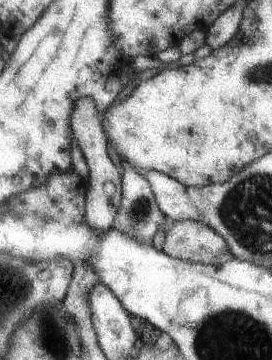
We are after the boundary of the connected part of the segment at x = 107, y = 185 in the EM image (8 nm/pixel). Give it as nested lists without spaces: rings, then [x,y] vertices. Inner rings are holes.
[[[93,96],[76,99],[71,116],[71,128],[74,136],[73,141],[80,146],[90,168],[88,211],[84,215],[85,224],[91,226],[93,230],[109,232],[121,202],[121,175],[117,166],[107,155],[107,138]]]

